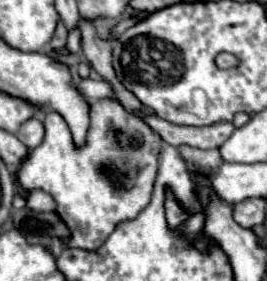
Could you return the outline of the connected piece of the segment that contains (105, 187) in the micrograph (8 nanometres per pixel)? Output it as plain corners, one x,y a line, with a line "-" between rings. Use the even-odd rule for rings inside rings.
98,99
88,105
88,115
90,115
90,129
86,135
86,143
82,147
74,145
72,133
62,119
60,113
48,109
44,117
44,141
32,149
26,159
20,165
18,171
18,183
26,191
42,189
50,193
56,201
56,213
62,217
62,221
70,229
70,239
68,243
78,249
98,249
106,237
116,229
120,221
136,217
144,205
148,205
152,197
152,185
156,179
158,171
158,161
160,161
160,151
162,151
162,139
156,131
152,131
142,117
128,113
116,99

